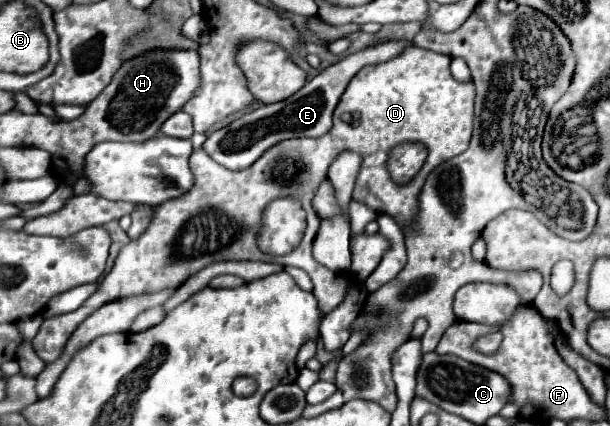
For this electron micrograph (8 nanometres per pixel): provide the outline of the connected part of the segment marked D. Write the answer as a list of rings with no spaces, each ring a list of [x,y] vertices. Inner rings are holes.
[[[408,47],[402,55],[386,61],[386,63],[378,63],[362,67],[352,81],[348,83],[344,95],[340,97],[340,103],[334,111],[334,127],[318,137],[318,139],[288,139],[282,141],[278,145],[274,145],[272,149],[268,149],[252,167],[244,169],[244,171],[230,171],[222,165],[218,165],[212,157],[208,157],[202,149],[194,149],[190,155],[190,169],[194,175],[194,185],[188,193],[180,195],[178,199],[170,199],[164,201],[162,205],[152,207],[152,217],[148,227],[144,229],[144,233],[136,239],[130,241],[128,245],[124,245],[114,261],[112,271],[106,275],[106,279],[100,283],[98,291],[84,301],[82,307],[78,307],[76,311],[64,313],[64,315],[56,315],[56,317],[44,317],[38,335],[32,339],[32,347],[36,351],[36,355],[44,361],[44,363],[52,363],[56,361],[62,351],[64,345],[68,341],[68,337],[76,331],[76,327],[96,309],[100,309],[102,305],[114,301],[114,299],[122,299],[128,295],[142,295],[142,293],[156,293],[162,289],[174,289],[180,287],[188,277],[192,277],[194,273],[198,273],[200,269],[204,269],[206,265],[214,263],[214,261],[266,261],[266,263],[278,263],[278,265],[292,265],[292,267],[300,267],[304,269],[308,275],[313,277],[313,294],[318,301],[318,307],[322,315],[330,313],[344,299],[347,291],[353,283],[353,279],[349,274],[344,272],[333,272],[326,267],[316,263],[312,257],[312,241],[316,237],[320,219],[316,215],[316,211],[312,209],[312,197],[314,191],[318,187],[318,183],[326,177],[330,163],[334,161],[334,157],[342,151],[356,151],[362,155],[362,169],[360,169],[360,177],[356,181],[356,199],[358,201],[366,201],[376,213],[388,213],[396,219],[396,223],[404,229],[408,225],[408,211],[416,211],[418,207],[418,191],[422,189],[426,177],[430,175],[430,171],[440,165],[446,159],[452,159],[456,155],[460,155],[472,137],[472,107],[474,107],[474,85],[472,83],[458,83],[452,73],[450,73],[450,57],[442,55],[442,53],[434,53],[428,49],[420,49],[420,47]],[[402,143],[422,143],[428,151],[428,157],[424,161],[424,167],[420,169],[420,175],[416,175],[412,181],[408,181],[406,185],[396,185],[388,173],[388,157],[392,147],[402,145]],[[280,197],[298,197],[302,201],[302,207],[308,213],[308,227],[304,233],[302,243],[290,251],[288,257],[270,257],[266,253],[262,253],[256,247],[256,233],[260,229],[260,217],[264,207]]]

